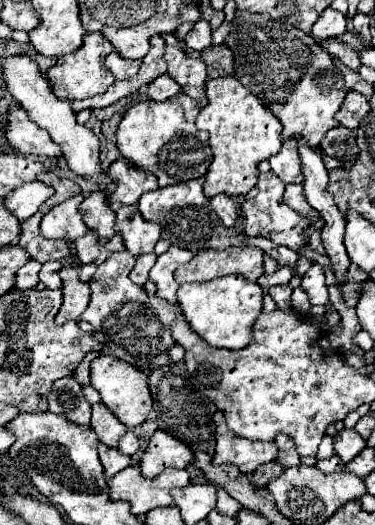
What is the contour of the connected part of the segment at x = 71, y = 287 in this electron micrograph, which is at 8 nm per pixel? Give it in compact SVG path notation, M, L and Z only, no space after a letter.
M64 266L60 270L60 278L64 282L62 284L64 302L62 302L60 312L56 314L56 324L64 324L68 320L78 320L90 300L90 288L88 288L88 284L78 280L78 268Z

